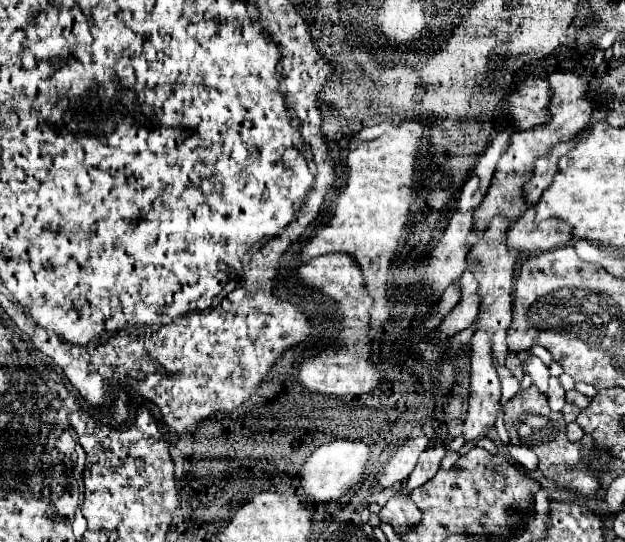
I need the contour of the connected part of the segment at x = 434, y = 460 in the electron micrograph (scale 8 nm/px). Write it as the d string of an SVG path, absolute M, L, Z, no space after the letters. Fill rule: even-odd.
M437 442L437 444L433 444L429 450L425 450L419 456L419 462L417 462L415 470L411 472L411 476L407 480L407 488L409 490L425 484L427 480L431 480L435 476L435 472L441 466L441 460L445 456L445 450L447 450L447 442Z

